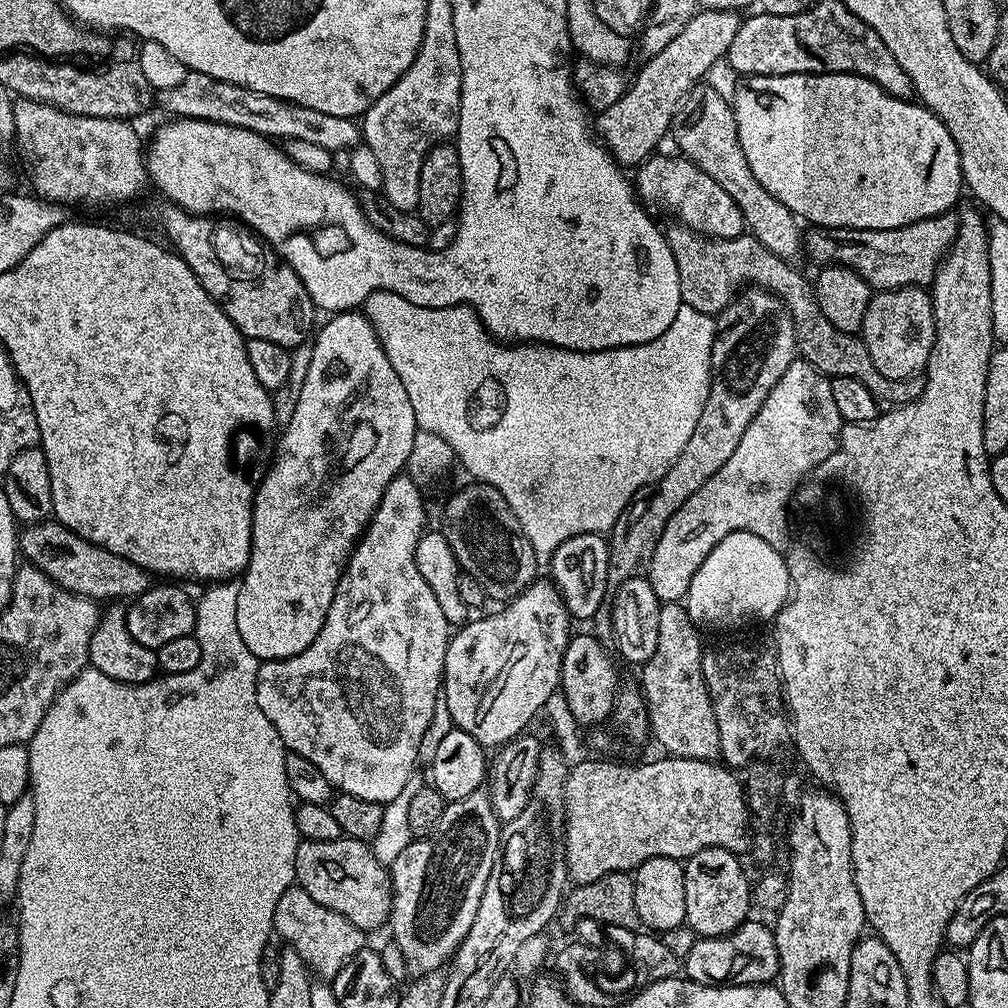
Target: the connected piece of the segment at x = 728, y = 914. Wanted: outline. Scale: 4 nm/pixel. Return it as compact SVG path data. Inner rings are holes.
M704 848L688 860L683 861L684 881L686 882L686 923L693 928L697 937L725 936L749 919L752 905L752 889L744 868L740 865L741 857L725 848Z

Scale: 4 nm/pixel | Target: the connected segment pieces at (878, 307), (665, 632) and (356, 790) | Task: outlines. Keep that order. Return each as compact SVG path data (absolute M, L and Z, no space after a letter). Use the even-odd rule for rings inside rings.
M920 286L876 292L864 315L862 339L878 374L891 380L909 380L911 376L921 375L928 367L936 341L931 295Z
M665 603L660 609L658 618L658 646L654 655L639 669L638 687L644 693L644 701L648 707L648 727L651 739L656 739L669 756L681 756L686 760L721 759L720 739L718 738L718 722L714 718L714 706L706 686L706 678L702 670L702 658L705 649L700 648L700 636L697 625L693 623L683 603Z
M401 474L393 478L386 490L372 520L364 529L363 536L356 541L352 555L348 557L348 563L344 566L344 573L334 594L334 602L330 602L330 610L326 614L326 622L322 630L318 630L318 638L310 642L302 654L291 656L285 660L265 660L256 672L256 693L258 694L258 706L262 706L262 714L270 718L274 730L278 730L280 743L291 755L306 758L332 783L333 789L339 790L345 796L357 796L366 798L370 802L389 804L398 794L402 794L402 786L414 774L412 767L417 767L420 759L420 743L422 734L426 734L426 726L430 726L430 718L434 718L434 706L437 698L442 695L444 682L444 663L446 662L446 650L450 639L450 625L442 610L438 606L438 598L434 598L434 590L426 586L426 578L418 574L418 562L416 561L416 547L420 536L426 531L424 524L424 496L420 493L421 485L408 474Z

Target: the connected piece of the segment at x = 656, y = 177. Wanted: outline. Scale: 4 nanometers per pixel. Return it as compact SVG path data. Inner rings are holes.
M679 154L660 155L649 156L635 169L634 191L649 209L665 208L685 228L705 238L732 240L745 231L744 216L738 210L734 198L730 198L730 194L726 194L726 190L722 190L722 186L718 186L710 174Z

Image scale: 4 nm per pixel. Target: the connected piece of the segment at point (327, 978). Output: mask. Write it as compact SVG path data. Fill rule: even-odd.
M298 886L288 888L282 898L278 898L272 927L275 935L281 936L285 940L283 943L293 948L324 982L332 982L344 967L345 971L350 961L365 947L365 933L361 929L355 928L342 914L334 914L334 910L326 910L326 906L318 906L318 902Z

